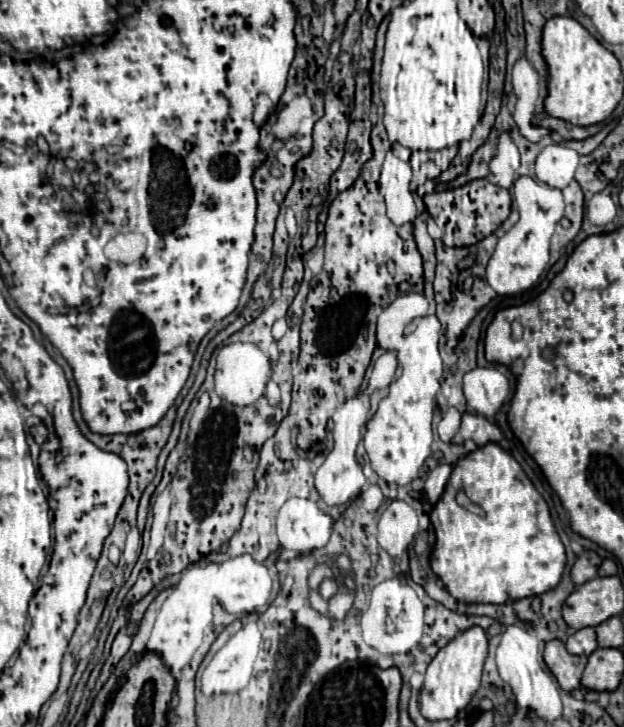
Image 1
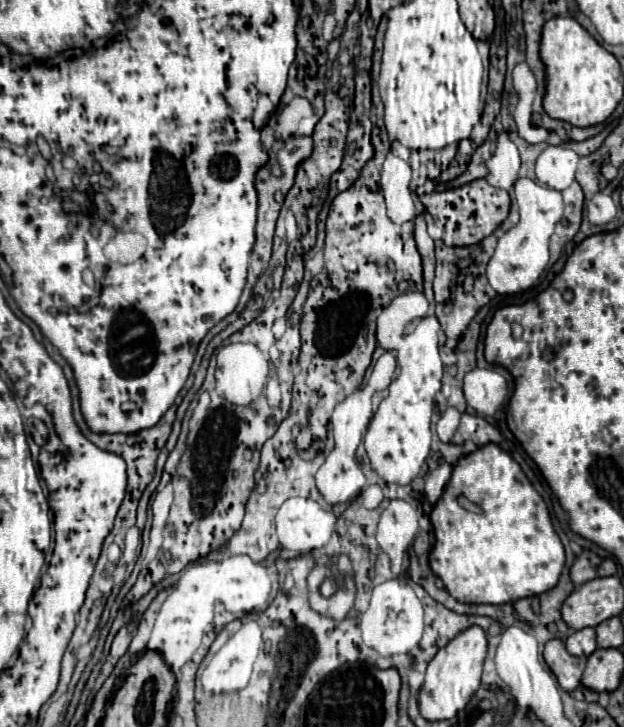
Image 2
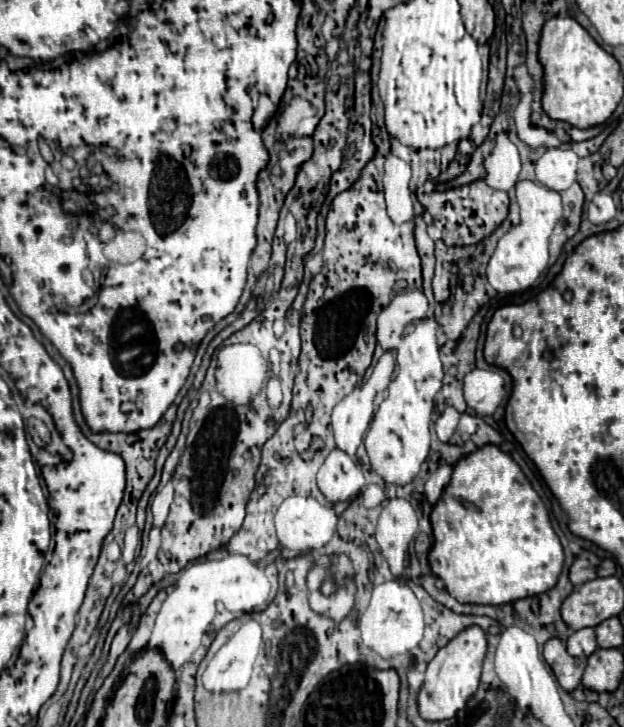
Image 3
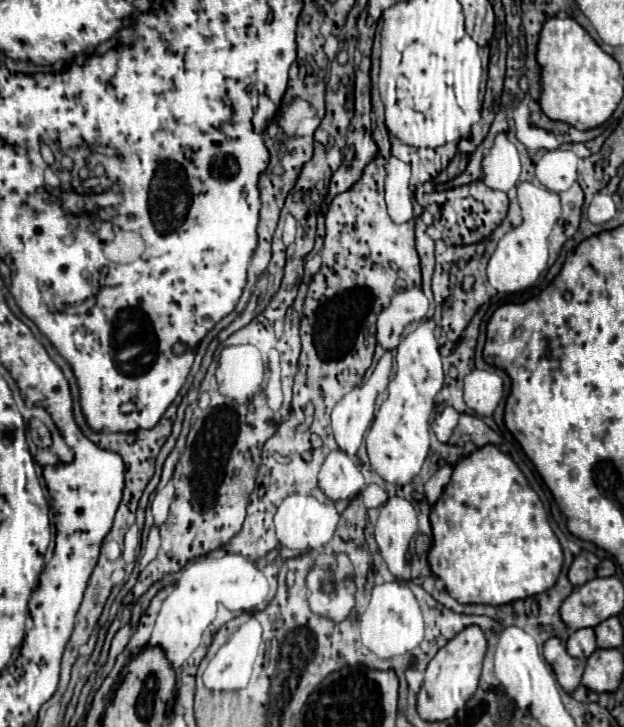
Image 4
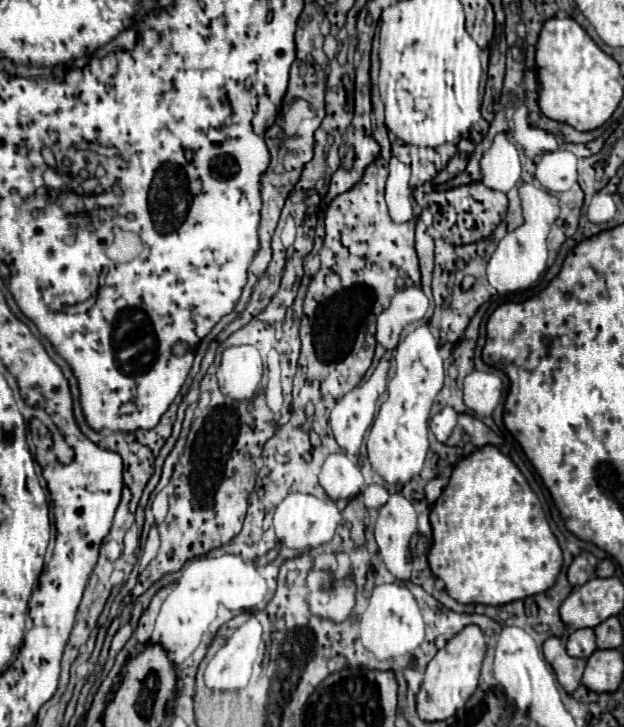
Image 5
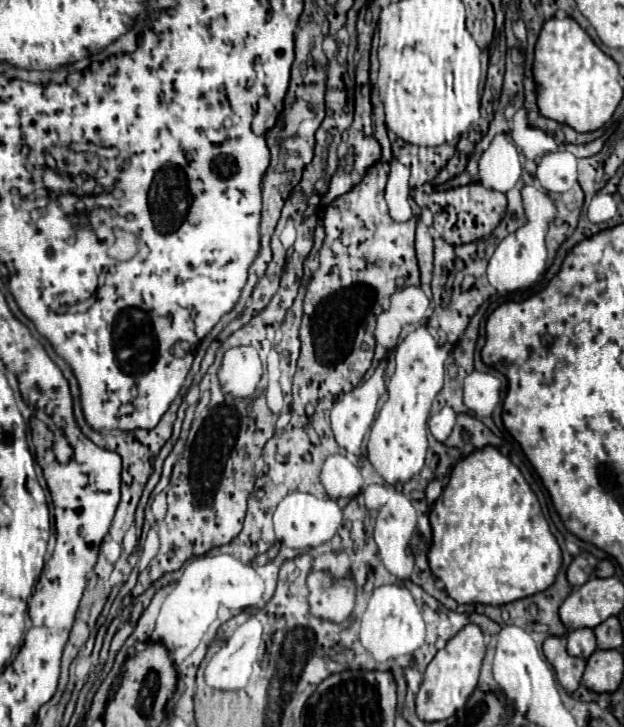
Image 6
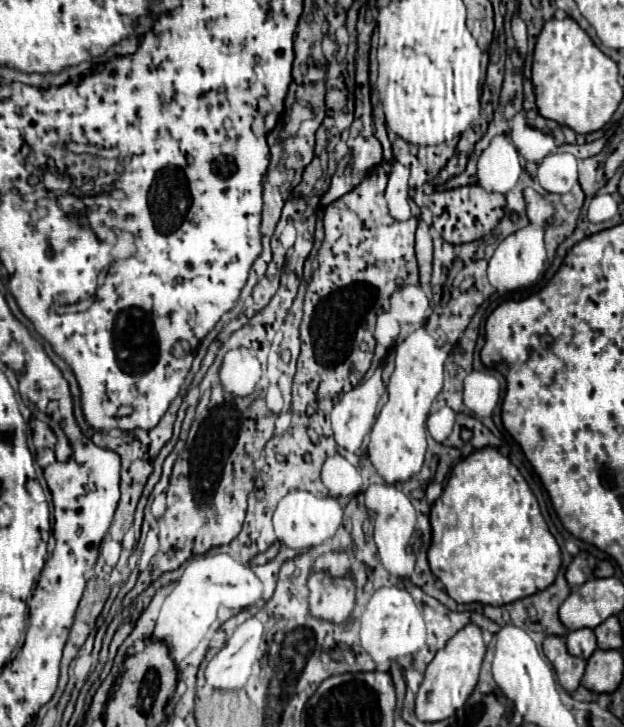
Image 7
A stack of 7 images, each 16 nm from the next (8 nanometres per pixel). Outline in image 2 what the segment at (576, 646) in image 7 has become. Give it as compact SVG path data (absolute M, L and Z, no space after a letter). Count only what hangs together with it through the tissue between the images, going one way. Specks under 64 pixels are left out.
M582 628L578 632L574 632L572 636L568 636L566 640L566 648L570 654L574 656L590 656L598 646L596 646L596 634L594 628Z

